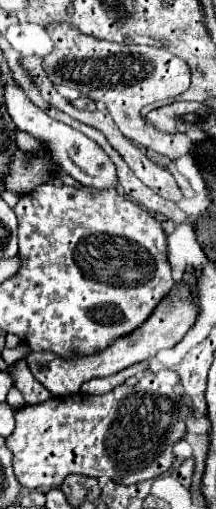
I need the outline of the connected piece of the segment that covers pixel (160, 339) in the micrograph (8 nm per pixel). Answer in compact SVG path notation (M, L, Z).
M175 285L173 291L157 305L155 313L135 333L131 333L131 337L121 337L119 341L115 341L115 345L109 345L109 349L105 349L103 353L99 353L95 357L71 357L69 361L63 361L61 357L55 357L53 353L29 353L29 355L25 355L27 367L31 369L33 377L45 389L51 391L51 395L55 395L55 397L73 395L79 391L79 387L85 381L89 381L93 377L113 375L133 363L151 359L161 349L175 347L183 339L183 335L193 327L197 313L199 313L199 305L187 305L185 299L187 299L187 293L183 293L183 289L179 289L179 285Z

